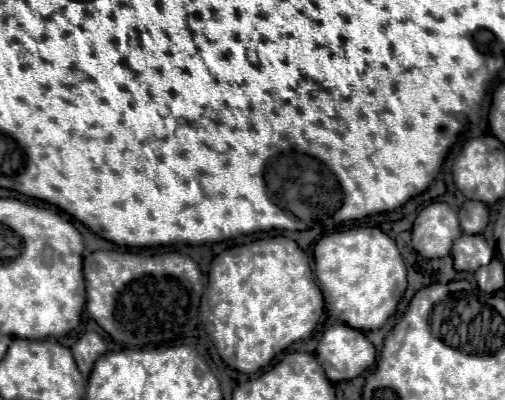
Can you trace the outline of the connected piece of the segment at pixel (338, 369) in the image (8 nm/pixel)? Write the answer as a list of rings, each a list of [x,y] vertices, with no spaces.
[[[346,324],[326,328],[316,358],[332,382],[352,380],[376,362],[376,350],[366,336]]]

